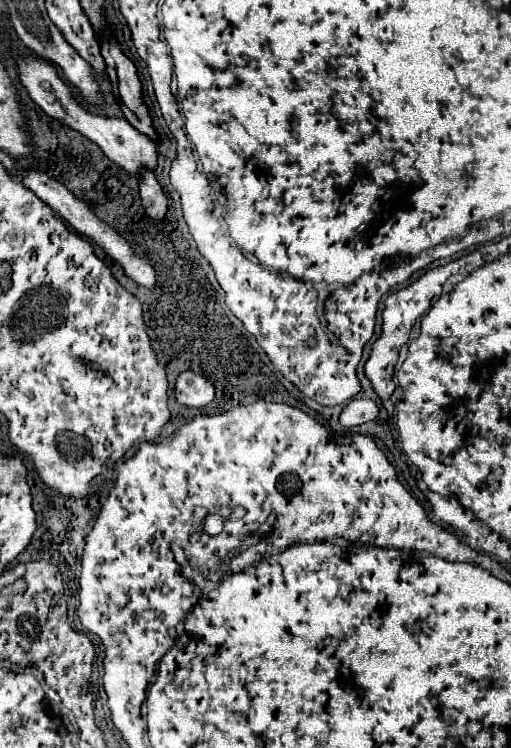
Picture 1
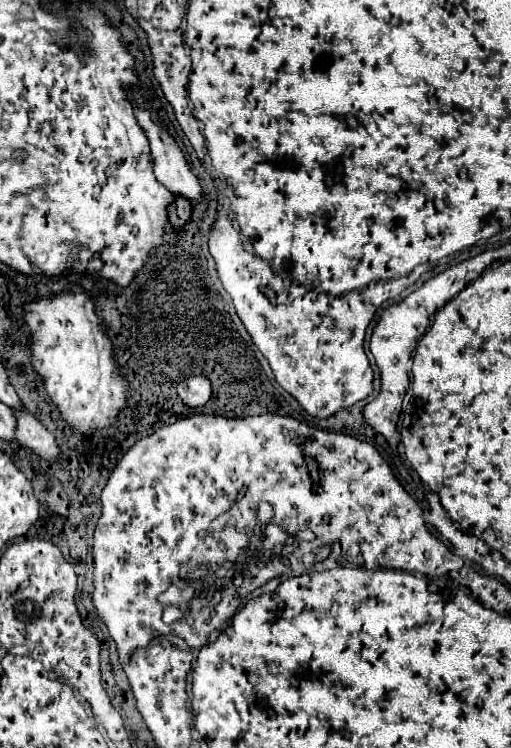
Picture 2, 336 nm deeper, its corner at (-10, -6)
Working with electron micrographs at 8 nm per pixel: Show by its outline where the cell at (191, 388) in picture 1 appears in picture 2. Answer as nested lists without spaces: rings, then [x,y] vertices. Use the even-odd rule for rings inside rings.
[[[193,376],[177,384],[177,394],[181,402],[189,408],[205,406],[211,398],[211,382],[205,376]]]

